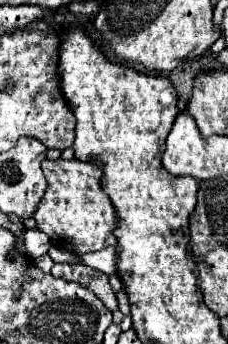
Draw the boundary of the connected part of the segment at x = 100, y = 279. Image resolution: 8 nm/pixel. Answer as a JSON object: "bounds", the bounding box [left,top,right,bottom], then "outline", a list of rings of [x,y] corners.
{"bounds":[51,264,117,312],"outline":[[[55,264],[51,274],[55,278],[63,278],[69,282],[77,282],[87,290],[93,290],[93,294],[97,294],[97,298],[113,312],[117,310],[117,298],[115,292],[111,290],[109,278],[107,274],[103,274],[101,270],[83,266],[83,264]]]}

